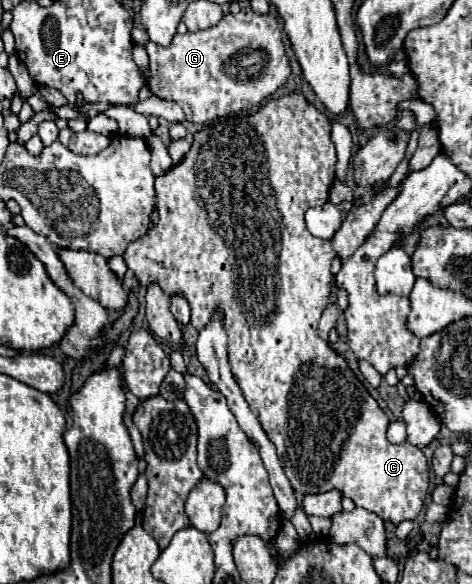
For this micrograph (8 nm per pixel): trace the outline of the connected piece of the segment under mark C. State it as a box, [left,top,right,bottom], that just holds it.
[124,93,428,525]

